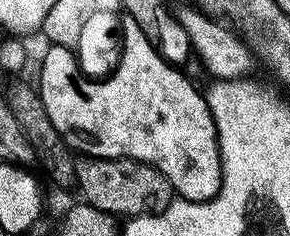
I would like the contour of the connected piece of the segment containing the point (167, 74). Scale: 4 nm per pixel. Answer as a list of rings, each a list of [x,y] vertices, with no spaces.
[[[129,38],[126,47],[129,52],[140,47],[140,63],[136,59],[121,62],[119,70],[103,81],[93,81],[86,76],[79,59],[71,50],[49,46],[49,51],[44,55],[44,64],[40,67],[38,82],[38,94],[46,105],[46,113],[50,113],[54,129],[58,129],[73,152],[93,159],[125,159],[144,163],[157,170],[181,200],[208,203],[218,197],[224,174],[218,133],[205,92],[196,91],[195,85],[183,75],[184,71],[168,63],[151,39],[136,39]]]

